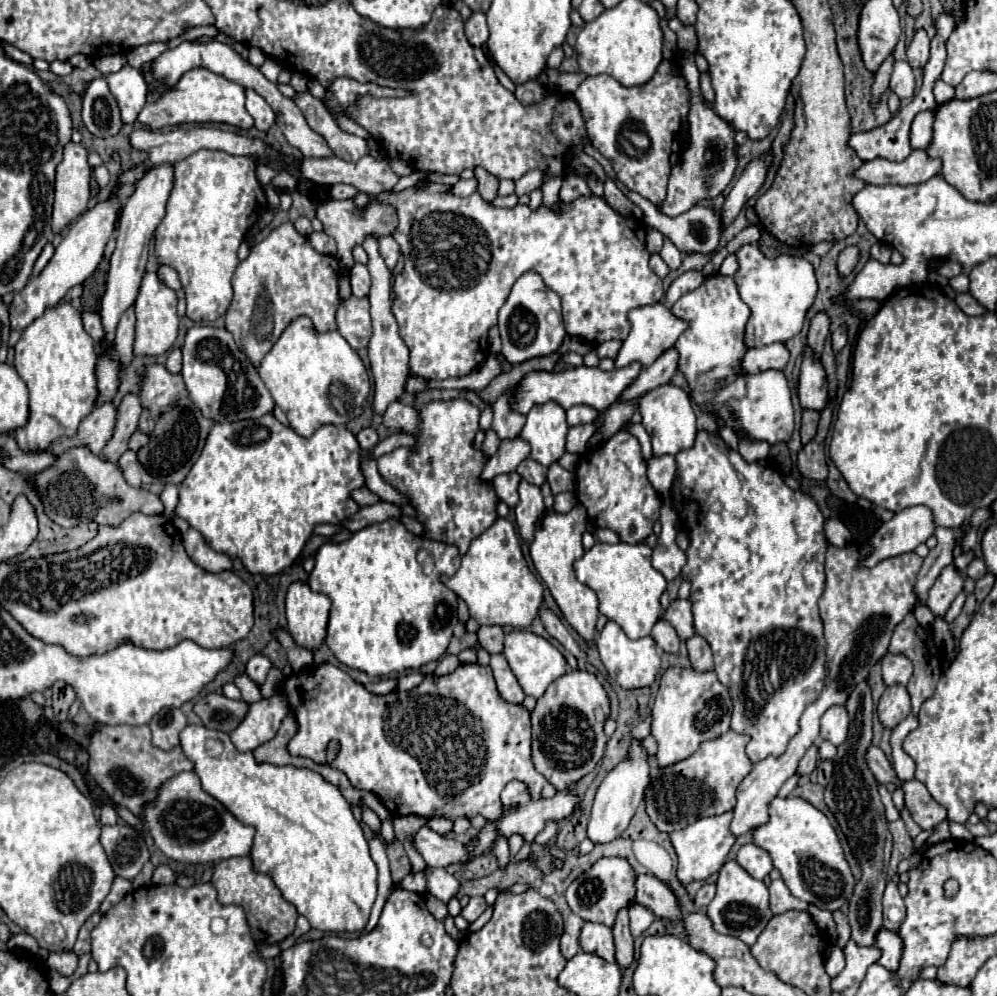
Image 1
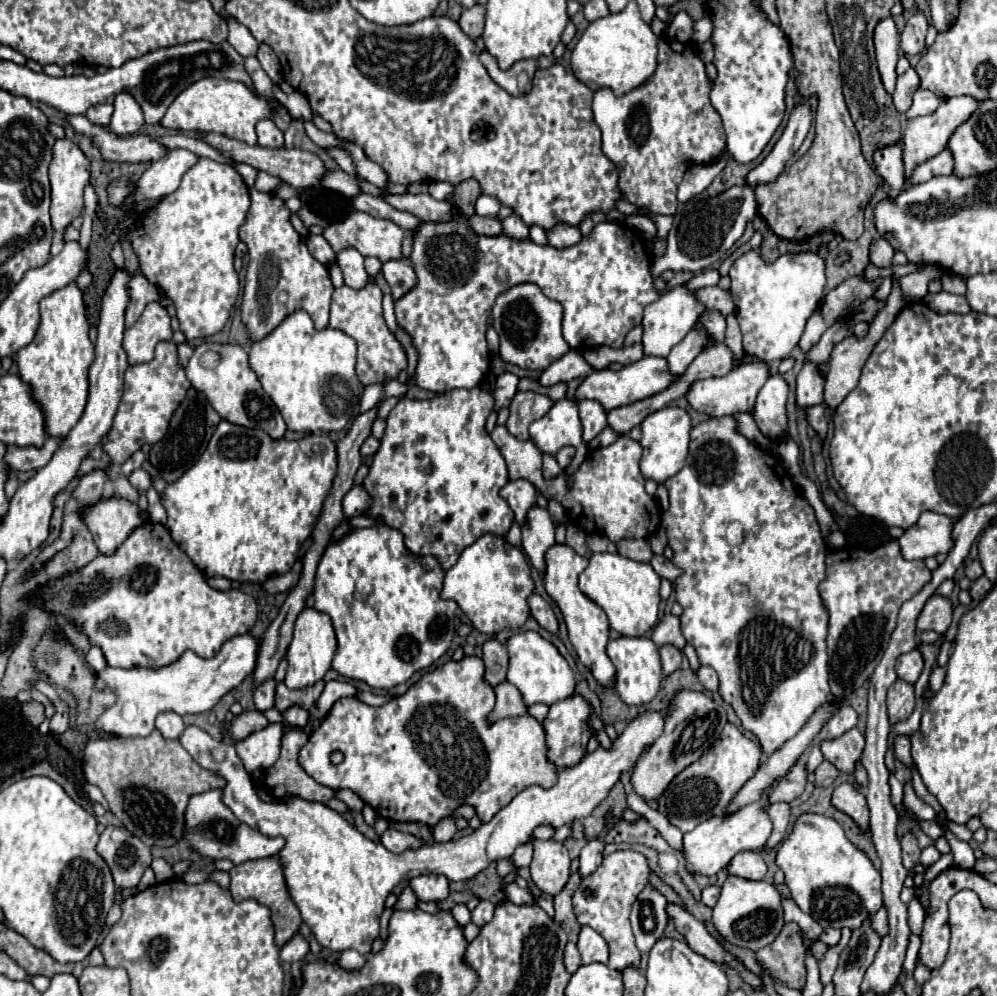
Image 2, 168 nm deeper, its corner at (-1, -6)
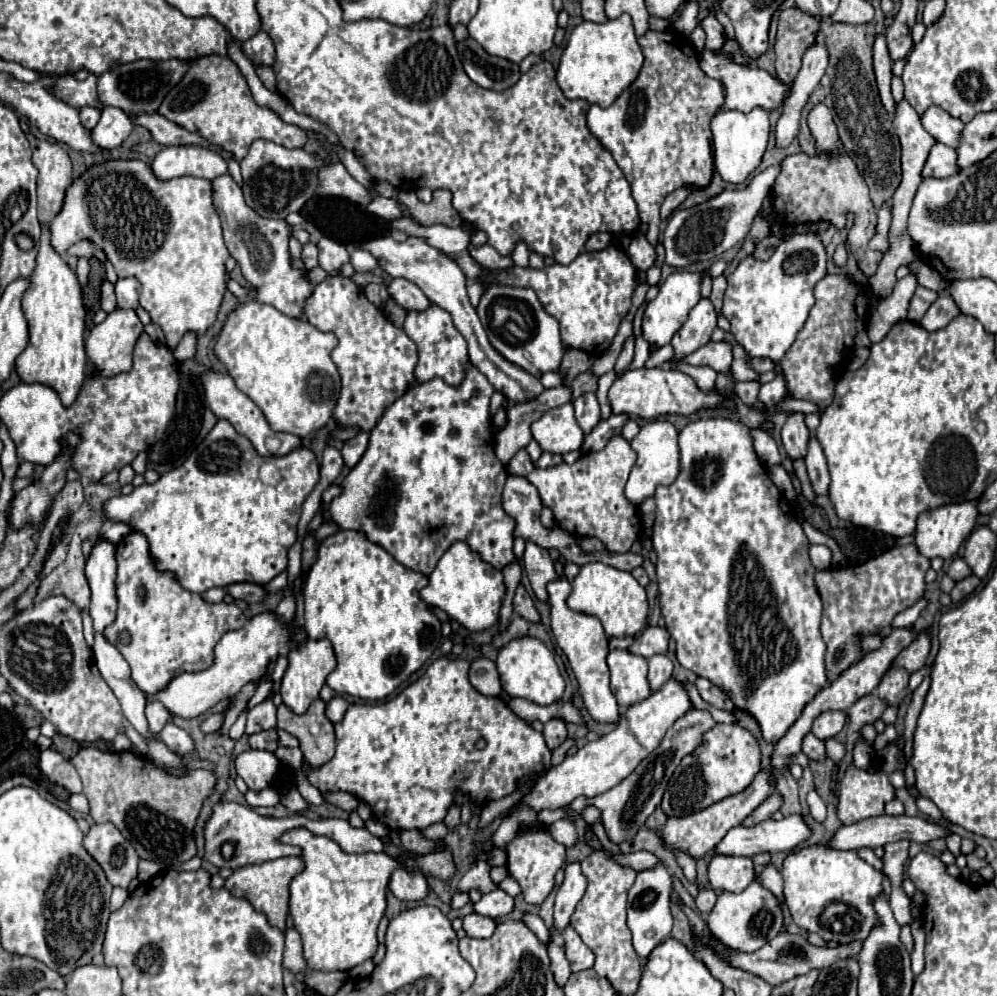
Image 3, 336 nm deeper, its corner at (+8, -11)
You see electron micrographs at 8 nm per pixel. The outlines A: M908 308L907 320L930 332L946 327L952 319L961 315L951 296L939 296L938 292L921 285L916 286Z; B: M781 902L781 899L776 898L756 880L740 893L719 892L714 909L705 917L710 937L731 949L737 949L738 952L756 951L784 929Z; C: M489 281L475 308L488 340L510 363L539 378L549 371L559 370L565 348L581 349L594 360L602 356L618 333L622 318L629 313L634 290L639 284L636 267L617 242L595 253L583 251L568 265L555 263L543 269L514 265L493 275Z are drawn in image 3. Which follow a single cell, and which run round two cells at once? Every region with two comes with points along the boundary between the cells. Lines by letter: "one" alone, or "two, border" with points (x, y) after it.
A: two, border (938, 295), (929, 305), (919, 323)
B: one
C: two, border (490, 282), (530, 288), (537, 296), (542, 307), (556, 319), (561, 345), (564, 348)

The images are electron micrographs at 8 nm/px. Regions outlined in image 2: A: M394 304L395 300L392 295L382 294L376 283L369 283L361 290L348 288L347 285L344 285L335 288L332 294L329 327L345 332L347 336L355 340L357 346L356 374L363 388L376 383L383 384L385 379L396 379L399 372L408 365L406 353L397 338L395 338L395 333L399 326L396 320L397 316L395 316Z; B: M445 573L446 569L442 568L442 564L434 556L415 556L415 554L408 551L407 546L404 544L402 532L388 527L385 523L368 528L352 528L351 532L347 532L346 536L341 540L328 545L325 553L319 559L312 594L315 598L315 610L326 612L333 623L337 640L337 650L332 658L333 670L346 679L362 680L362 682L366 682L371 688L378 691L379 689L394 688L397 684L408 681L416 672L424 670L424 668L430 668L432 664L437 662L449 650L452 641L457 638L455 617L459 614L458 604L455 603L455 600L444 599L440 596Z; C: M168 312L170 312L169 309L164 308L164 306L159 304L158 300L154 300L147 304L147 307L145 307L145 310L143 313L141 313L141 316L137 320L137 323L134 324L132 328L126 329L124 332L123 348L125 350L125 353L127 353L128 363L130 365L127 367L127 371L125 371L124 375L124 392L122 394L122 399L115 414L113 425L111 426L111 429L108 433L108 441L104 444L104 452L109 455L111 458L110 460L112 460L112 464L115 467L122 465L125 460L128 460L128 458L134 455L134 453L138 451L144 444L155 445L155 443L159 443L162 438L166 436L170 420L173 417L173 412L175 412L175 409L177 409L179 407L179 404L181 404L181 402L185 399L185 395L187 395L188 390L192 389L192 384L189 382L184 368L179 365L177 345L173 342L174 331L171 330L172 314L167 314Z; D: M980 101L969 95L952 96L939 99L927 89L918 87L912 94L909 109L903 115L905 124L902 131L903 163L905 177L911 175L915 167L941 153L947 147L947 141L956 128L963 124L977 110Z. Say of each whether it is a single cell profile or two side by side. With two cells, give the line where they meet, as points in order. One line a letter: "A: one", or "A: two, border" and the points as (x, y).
A: two, border (384, 294), (380, 304), (382, 318), (386, 327), (394, 335)
B: one
C: two, border (172, 341), (161, 341), (154, 348), (154, 355), (149, 361), (130, 365)
D: two, border (941, 99), (938, 105), (929, 113), (917, 115), (905, 122)

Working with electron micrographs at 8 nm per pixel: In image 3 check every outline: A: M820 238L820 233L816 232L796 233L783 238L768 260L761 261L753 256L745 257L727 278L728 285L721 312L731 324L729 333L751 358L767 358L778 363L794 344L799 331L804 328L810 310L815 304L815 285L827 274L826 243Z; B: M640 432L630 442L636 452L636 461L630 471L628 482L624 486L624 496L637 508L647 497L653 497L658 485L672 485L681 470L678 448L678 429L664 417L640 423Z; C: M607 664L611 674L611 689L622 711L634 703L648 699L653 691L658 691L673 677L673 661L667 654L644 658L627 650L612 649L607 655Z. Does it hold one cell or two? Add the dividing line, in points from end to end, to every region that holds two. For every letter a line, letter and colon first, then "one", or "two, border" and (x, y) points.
A: one
B: one
C: two, border (647, 658), (648, 671), (646, 677), (649, 688), (652, 691)

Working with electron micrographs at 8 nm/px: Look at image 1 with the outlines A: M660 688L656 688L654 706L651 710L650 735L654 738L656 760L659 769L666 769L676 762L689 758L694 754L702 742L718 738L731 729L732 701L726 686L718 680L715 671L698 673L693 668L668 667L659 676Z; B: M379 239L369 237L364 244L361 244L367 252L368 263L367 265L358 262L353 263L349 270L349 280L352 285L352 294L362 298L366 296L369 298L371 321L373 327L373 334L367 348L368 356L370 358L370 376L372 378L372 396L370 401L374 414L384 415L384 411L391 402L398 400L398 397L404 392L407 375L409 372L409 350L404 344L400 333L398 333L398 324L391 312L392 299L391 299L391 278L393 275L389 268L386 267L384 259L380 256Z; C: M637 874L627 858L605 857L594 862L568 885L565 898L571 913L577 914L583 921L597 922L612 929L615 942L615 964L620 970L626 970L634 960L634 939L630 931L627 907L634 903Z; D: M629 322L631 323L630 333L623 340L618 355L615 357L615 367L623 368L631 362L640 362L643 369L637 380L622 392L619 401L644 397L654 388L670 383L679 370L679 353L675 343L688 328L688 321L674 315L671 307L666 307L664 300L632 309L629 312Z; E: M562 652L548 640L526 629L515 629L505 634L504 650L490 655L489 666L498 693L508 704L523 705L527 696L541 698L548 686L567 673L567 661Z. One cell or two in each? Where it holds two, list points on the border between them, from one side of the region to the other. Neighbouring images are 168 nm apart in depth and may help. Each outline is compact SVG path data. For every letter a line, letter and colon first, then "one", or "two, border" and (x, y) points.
A: one
B: two, border (367, 265), (370, 276), (370, 287), (367, 297)
C: two, border (626, 908), (624, 907), (616, 915), (615, 922), (611, 928)
D: two, border (674, 347), (668, 347), (648, 365), (643, 367)
E: two, border (503, 653), (511, 673), (525, 696)

